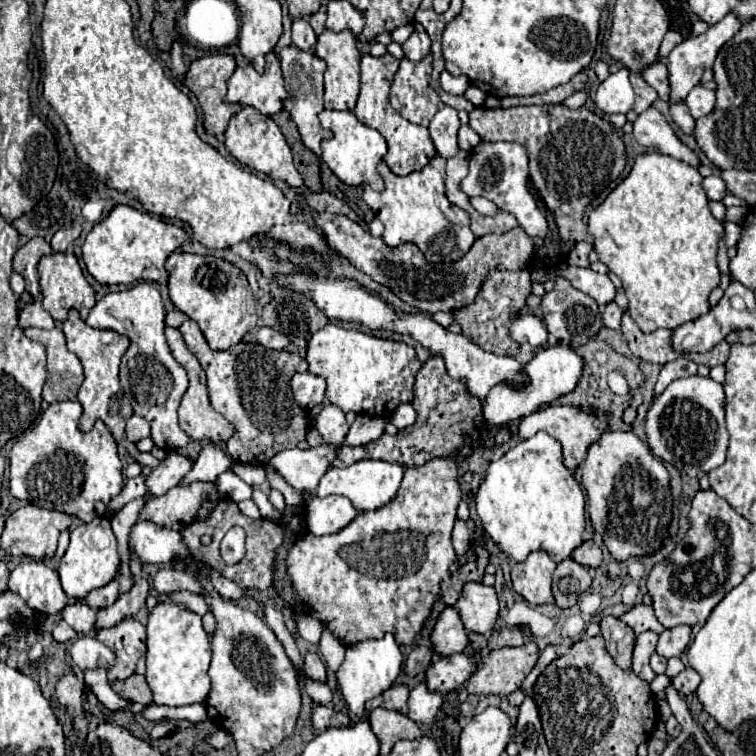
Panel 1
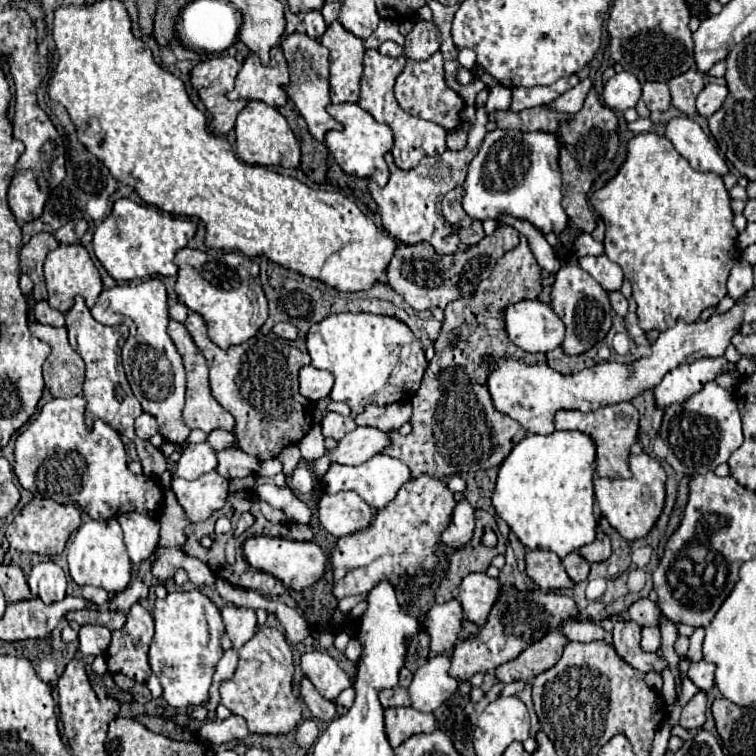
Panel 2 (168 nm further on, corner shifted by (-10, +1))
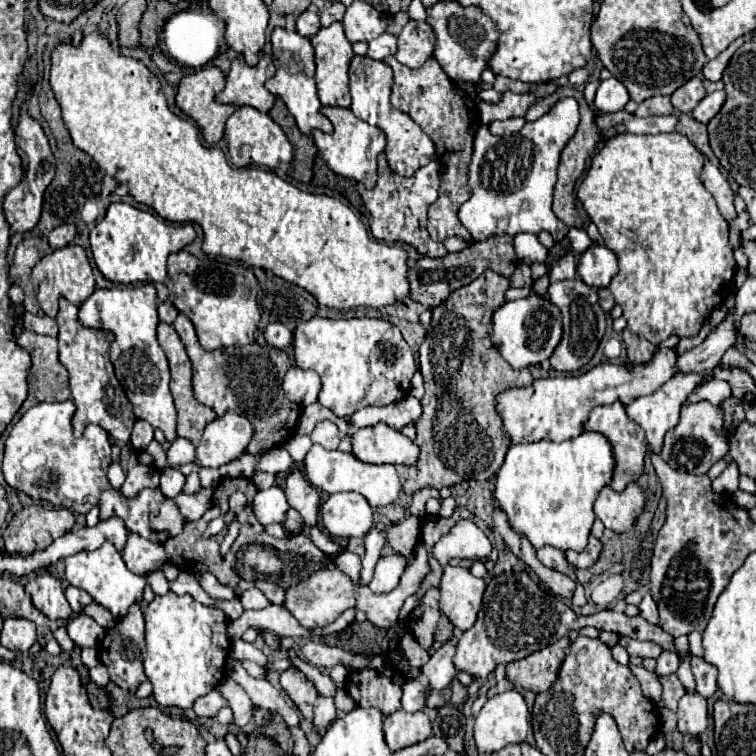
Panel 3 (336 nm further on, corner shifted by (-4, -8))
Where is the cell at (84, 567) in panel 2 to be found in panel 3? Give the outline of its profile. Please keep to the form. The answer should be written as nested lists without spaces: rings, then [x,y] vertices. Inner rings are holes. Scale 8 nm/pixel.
[[[104,543],[100,549],[96,551],[80,551],[76,555],[70,555],[64,559],[66,565],[66,581],[72,587],[84,589],[92,595],[92,599],[106,607],[116,619],[122,619],[128,611],[128,607],[142,597],[142,589],[146,587],[146,579],[140,575],[134,575],[126,569],[122,555],[116,551],[116,547],[112,547],[112,543]]]

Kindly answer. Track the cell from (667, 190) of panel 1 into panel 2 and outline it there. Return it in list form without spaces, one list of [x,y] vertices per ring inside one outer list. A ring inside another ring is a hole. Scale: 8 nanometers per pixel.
[[[646,132],[646,134],[638,134],[634,138],[630,138],[628,142],[628,148],[626,148],[626,160],[622,162],[620,170],[616,172],[616,176],[612,180],[608,180],[600,190],[596,190],[592,196],[590,196],[590,204],[600,212],[604,224],[606,224],[606,238],[604,238],[604,248],[606,248],[606,256],[614,262],[618,262],[624,270],[624,276],[626,280],[630,280],[632,284],[632,298],[636,300],[638,304],[638,322],[640,322],[640,328],[650,332],[650,330],[668,330],[670,326],[674,326],[676,318],[682,318],[684,322],[696,322],[702,314],[702,310],[710,308],[710,306],[716,306],[724,296],[726,296],[726,278],[734,266],[734,246],[736,246],[736,238],[738,238],[738,232],[732,224],[734,220],[734,214],[730,210],[730,196],[728,196],[728,190],[722,182],[722,178],[718,178],[716,174],[704,174],[704,172],[696,172],[688,160],[684,156],[680,156],[676,152],[676,148],[672,146],[672,142],[666,138],[666,136],[658,136],[654,132]]]

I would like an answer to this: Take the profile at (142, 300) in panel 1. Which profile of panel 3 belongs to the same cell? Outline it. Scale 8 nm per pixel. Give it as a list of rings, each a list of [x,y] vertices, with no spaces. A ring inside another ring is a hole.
[[[154,285],[124,287],[124,289],[96,289],[80,305],[78,319],[84,327],[112,331],[116,335],[110,347],[110,359],[116,371],[116,379],[120,381],[130,403],[134,405],[134,415],[138,419],[148,421],[154,429],[160,429],[170,443],[176,441],[178,439],[176,409],[168,389],[170,369],[168,369],[168,359],[156,339],[158,311],[156,311]]]

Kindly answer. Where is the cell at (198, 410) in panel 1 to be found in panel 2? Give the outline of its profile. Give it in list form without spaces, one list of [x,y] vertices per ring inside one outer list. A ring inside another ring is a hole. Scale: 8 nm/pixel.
[[[170,320],[168,324],[168,334],[178,350],[178,354],[182,356],[184,360],[184,368],[186,368],[186,406],[184,406],[184,412],[182,412],[182,418],[186,422],[188,428],[200,428],[204,432],[210,432],[214,430],[214,426],[222,426],[226,430],[232,430],[234,428],[234,418],[228,410],[224,410],[216,400],[214,396],[210,394],[210,384],[208,384],[208,366],[206,366],[206,360],[202,356],[202,352],[198,350],[198,346],[194,346],[194,340],[190,338],[188,330],[184,328],[184,324],[176,322],[176,320]]]

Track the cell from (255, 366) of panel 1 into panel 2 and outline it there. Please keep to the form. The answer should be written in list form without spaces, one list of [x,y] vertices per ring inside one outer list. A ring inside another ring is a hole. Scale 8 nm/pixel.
[[[190,312],[186,330],[206,358],[212,396],[234,416],[238,448],[262,460],[276,458],[286,446],[298,444],[312,426],[314,404],[298,392],[298,370],[310,364],[310,356],[290,342],[274,336],[254,336],[238,346],[222,350],[208,334],[200,314]]]

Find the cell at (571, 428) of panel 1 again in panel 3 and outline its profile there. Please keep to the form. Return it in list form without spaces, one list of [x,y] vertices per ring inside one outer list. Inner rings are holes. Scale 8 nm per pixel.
[[[614,403],[610,407],[596,407],[590,413],[590,419],[584,425],[584,431],[602,433],[610,441],[612,453],[614,453],[614,459],[616,459],[616,467],[614,467],[614,475],[612,475],[612,481],[610,481],[610,487],[614,491],[624,491],[624,487],[630,481],[634,481],[642,473],[642,467],[644,467],[644,455],[646,455],[646,449],[648,449],[646,437],[644,437],[644,429],[626,415],[626,409],[624,409],[622,403]]]

